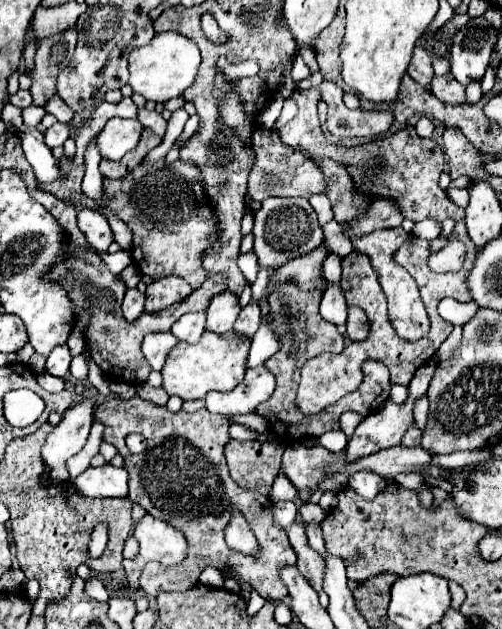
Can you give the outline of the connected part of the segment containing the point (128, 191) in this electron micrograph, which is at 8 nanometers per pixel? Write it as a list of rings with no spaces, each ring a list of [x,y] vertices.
[[[142,161],[128,177],[116,181],[104,179],[108,207],[132,229],[132,259],[144,275],[152,279],[176,275],[194,289],[206,281],[200,255],[216,241],[218,229],[210,221],[214,217],[202,191],[198,167],[184,161]]]

